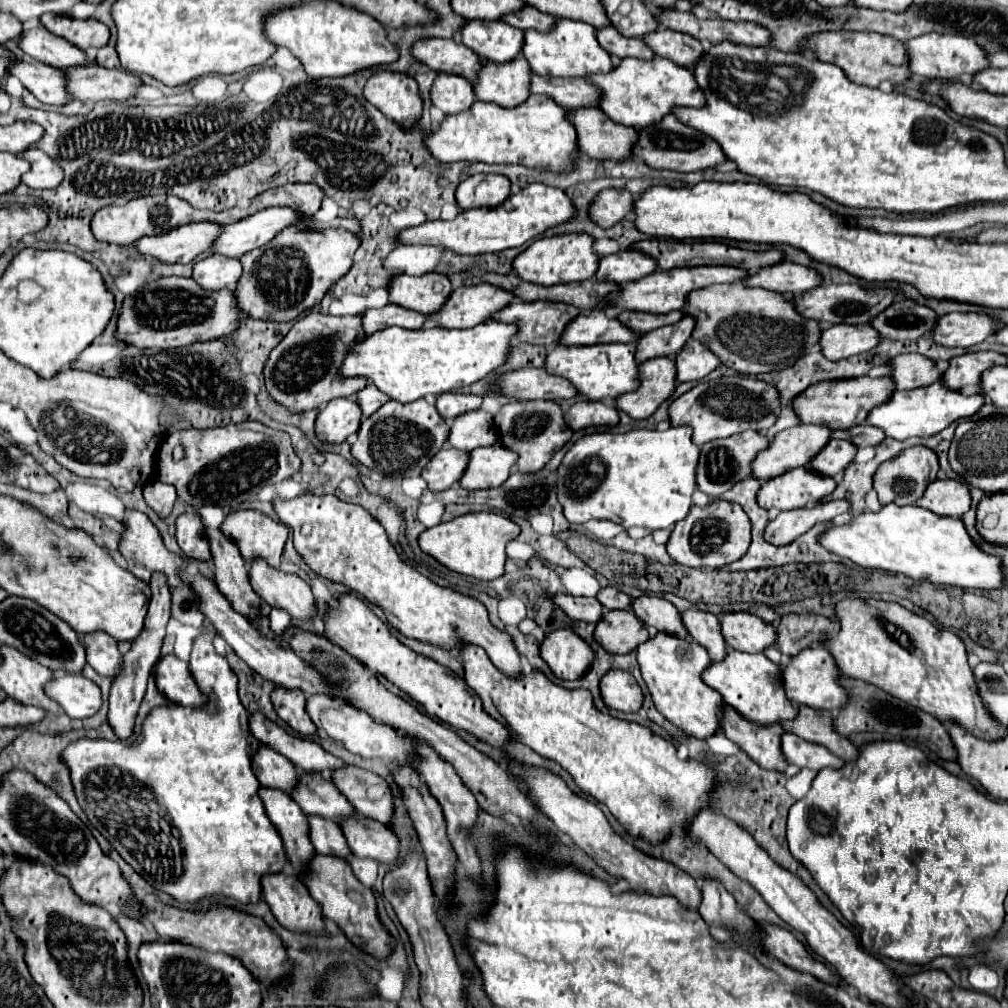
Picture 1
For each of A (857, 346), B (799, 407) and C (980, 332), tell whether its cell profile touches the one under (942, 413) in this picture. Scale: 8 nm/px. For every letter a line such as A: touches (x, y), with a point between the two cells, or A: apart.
A: apart
B: touches (877, 405)
C: apart

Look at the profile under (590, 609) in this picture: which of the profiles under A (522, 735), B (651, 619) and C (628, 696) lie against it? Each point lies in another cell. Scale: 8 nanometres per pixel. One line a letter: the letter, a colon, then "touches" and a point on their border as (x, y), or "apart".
A: apart
B: apart
C: apart

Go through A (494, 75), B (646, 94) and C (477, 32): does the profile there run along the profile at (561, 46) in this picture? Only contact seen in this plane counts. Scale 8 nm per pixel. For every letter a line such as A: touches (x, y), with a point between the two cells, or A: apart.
A: touches (527, 62)
B: touches (604, 72)
C: touches (522, 43)

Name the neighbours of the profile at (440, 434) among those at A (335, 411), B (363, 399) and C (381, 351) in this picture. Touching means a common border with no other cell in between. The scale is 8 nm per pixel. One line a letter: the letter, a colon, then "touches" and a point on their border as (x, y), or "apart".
A: touches (359, 425)
B: touches (377, 409)
C: touches (407, 403)

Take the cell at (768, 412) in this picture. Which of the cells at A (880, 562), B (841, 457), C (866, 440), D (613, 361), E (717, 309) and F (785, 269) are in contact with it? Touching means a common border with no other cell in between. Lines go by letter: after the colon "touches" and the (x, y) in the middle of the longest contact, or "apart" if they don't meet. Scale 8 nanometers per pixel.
A: apart
B: apart
C: apart
D: apart
E: touches (747, 375)
F: apart

